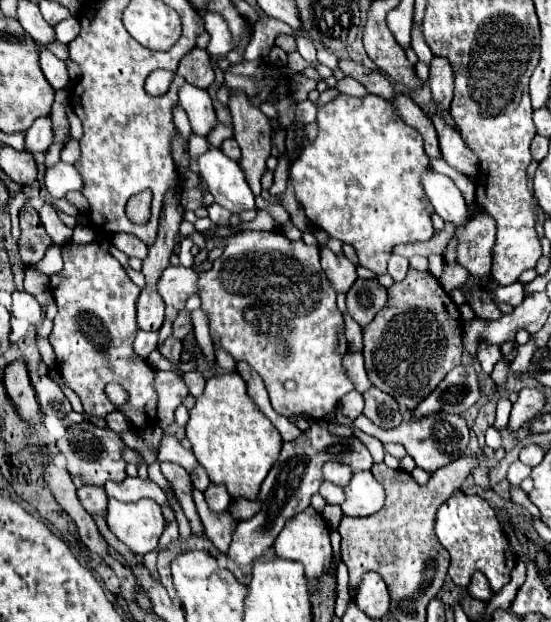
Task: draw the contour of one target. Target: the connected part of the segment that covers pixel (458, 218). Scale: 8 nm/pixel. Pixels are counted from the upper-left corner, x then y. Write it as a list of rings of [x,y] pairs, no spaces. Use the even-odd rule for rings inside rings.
[[[426,170],[422,176],[422,184],[438,216],[456,226],[468,222],[468,206],[464,202],[464,196],[448,176]]]

